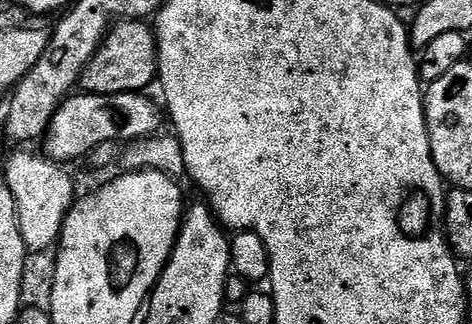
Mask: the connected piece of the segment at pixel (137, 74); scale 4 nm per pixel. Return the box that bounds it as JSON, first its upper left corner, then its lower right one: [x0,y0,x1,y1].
[79,19,157,95]

